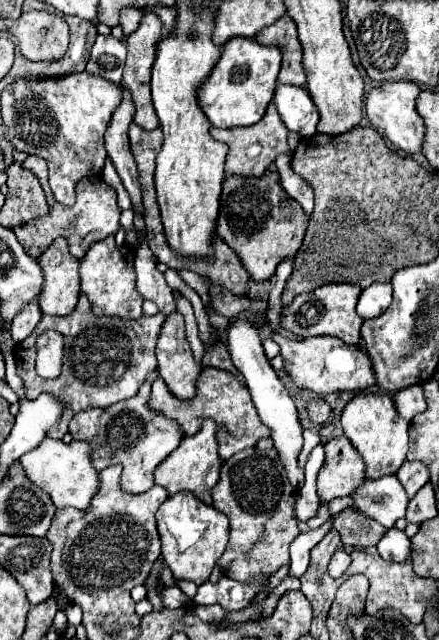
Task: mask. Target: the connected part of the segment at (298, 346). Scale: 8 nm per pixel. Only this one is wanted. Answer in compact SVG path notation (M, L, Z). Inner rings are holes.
M273 335L273 341L281 347L285 373L299 389L327 395L335 391L363 391L373 387L373 367L369 355L361 347L349 347L337 337L307 337L297 341Z

